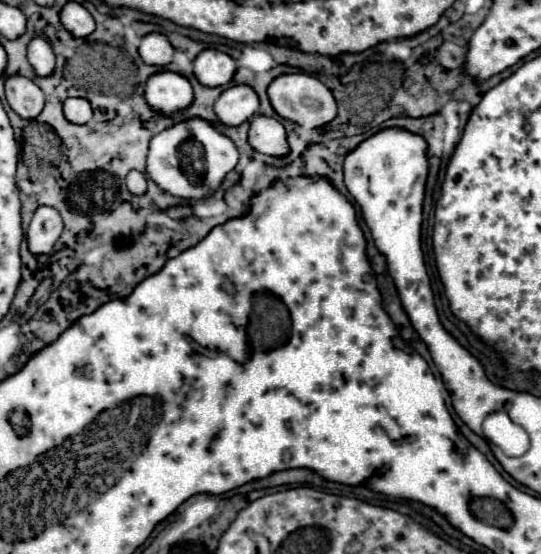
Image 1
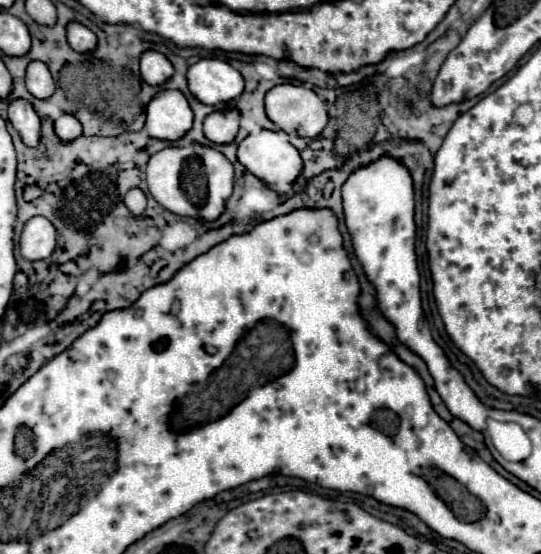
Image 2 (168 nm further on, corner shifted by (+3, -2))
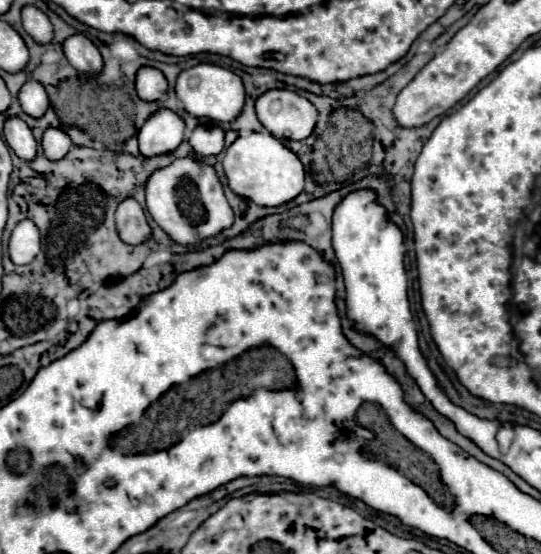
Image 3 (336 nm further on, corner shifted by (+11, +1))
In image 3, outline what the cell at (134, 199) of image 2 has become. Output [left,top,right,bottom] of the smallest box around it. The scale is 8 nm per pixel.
[116,197,152,245]

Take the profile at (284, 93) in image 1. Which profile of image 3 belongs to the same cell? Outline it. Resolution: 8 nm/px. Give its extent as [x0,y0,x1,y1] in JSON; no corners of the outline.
[256,89,316,139]

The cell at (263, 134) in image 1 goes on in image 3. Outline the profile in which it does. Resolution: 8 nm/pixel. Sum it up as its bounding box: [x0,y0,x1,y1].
[224,131,304,207]

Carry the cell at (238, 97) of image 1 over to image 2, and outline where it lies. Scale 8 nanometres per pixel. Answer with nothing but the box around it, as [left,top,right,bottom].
[204,110,240,144]

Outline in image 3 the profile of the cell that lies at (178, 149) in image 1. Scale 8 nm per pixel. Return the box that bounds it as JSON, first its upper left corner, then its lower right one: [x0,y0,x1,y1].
[146,157,234,245]

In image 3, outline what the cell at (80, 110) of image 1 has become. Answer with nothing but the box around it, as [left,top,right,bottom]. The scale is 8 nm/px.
[42,129,70,161]

